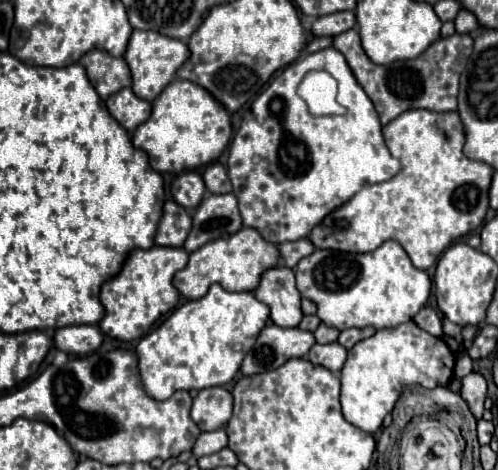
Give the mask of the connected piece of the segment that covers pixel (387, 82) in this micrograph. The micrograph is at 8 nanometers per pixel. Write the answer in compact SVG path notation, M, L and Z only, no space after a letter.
M355 29L345 31L343 35L333 37L333 47L345 55L357 83L369 95L379 113L383 125L395 119L399 113L407 109L427 109L435 113L443 111L457 111L457 89L459 89L459 75L467 65L467 59L473 49L473 39L469 35L451 35L433 43L425 53L421 53L413 61L403 61L397 65L375 65L369 61L361 47L359 33Z

